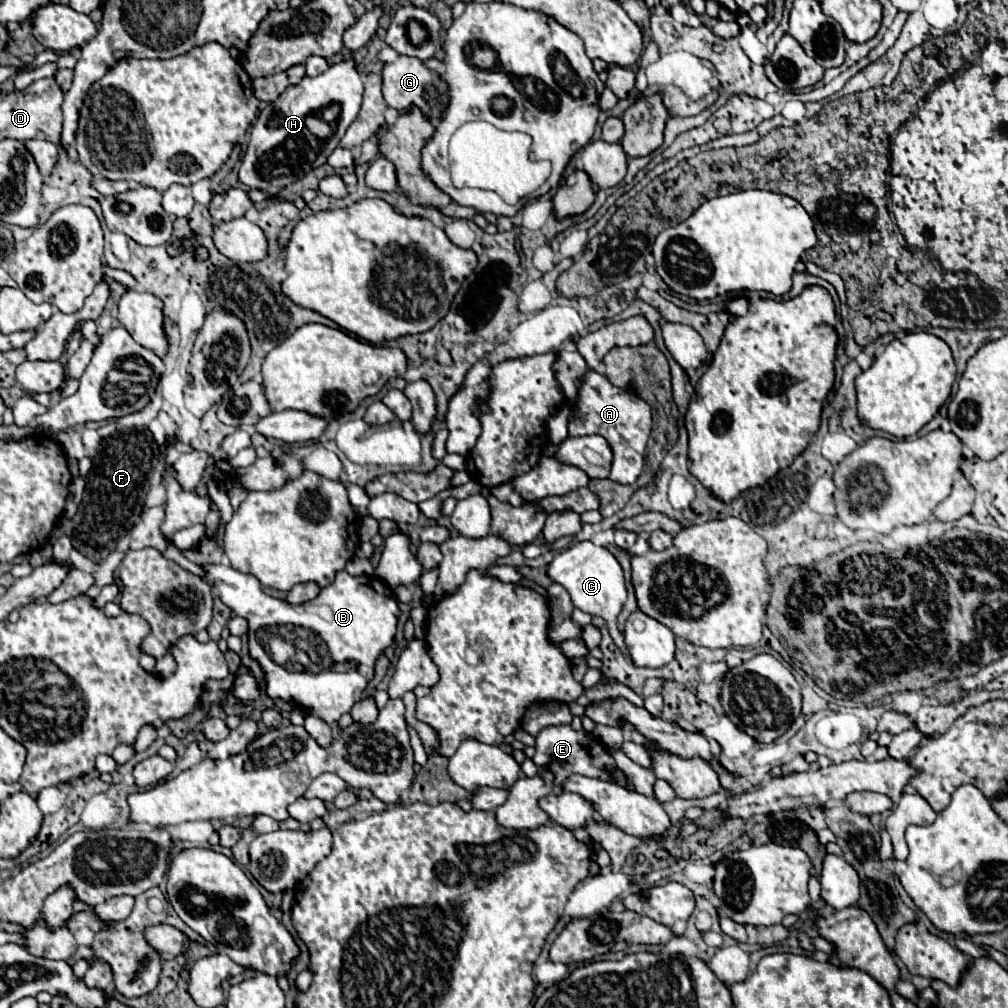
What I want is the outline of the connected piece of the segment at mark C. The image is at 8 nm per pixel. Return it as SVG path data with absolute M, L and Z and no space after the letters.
M581 541L569 549L563 549L547 565L547 575L569 591L571 601L577 609L581 609L589 615L603 617L607 621L613 637L617 637L617 615L619 615L623 603L627 601L627 587L625 587L625 579L623 579L623 569L607 547L597 547L591 541Z

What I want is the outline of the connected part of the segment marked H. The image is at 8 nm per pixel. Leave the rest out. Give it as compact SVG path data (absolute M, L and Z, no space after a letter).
M353 57L331 65L315 77L305 75L297 85L289 85L275 101L267 103L253 125L249 147L239 167L241 183L271 193L325 165L349 123L357 117L361 109L361 95L363 81Z

